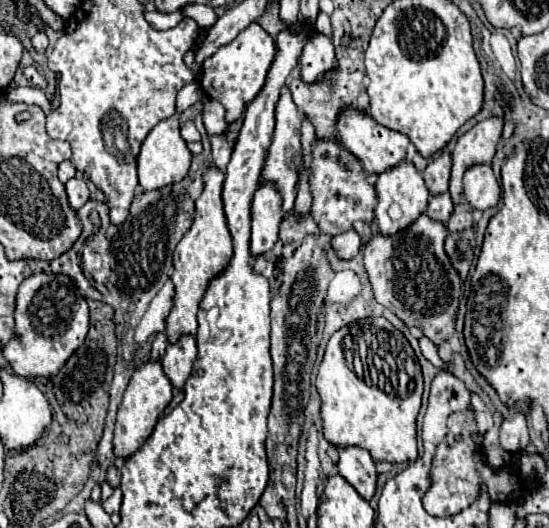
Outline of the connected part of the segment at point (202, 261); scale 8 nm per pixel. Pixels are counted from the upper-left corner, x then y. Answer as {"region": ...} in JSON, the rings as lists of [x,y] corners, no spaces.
{"region":[[[218,168],[206,170],[206,186],[202,196],[196,200],[196,218],[174,250],[172,282],[176,286],[176,296],[170,316],[166,318],[166,336],[170,344],[174,344],[184,334],[196,334],[196,312],[200,308],[204,292],[208,284],[226,270],[234,252],[232,236],[224,214],[224,204],[222,204],[222,184],[224,184],[224,174]]]}

